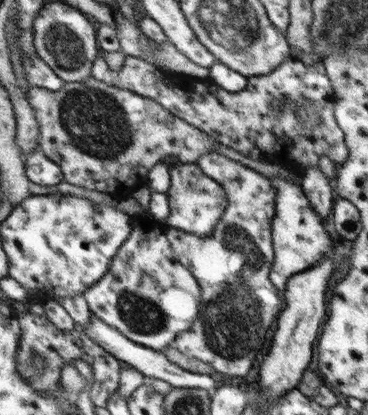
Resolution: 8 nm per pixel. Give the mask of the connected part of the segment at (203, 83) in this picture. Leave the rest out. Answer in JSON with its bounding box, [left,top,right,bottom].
[105,56,347,169]

